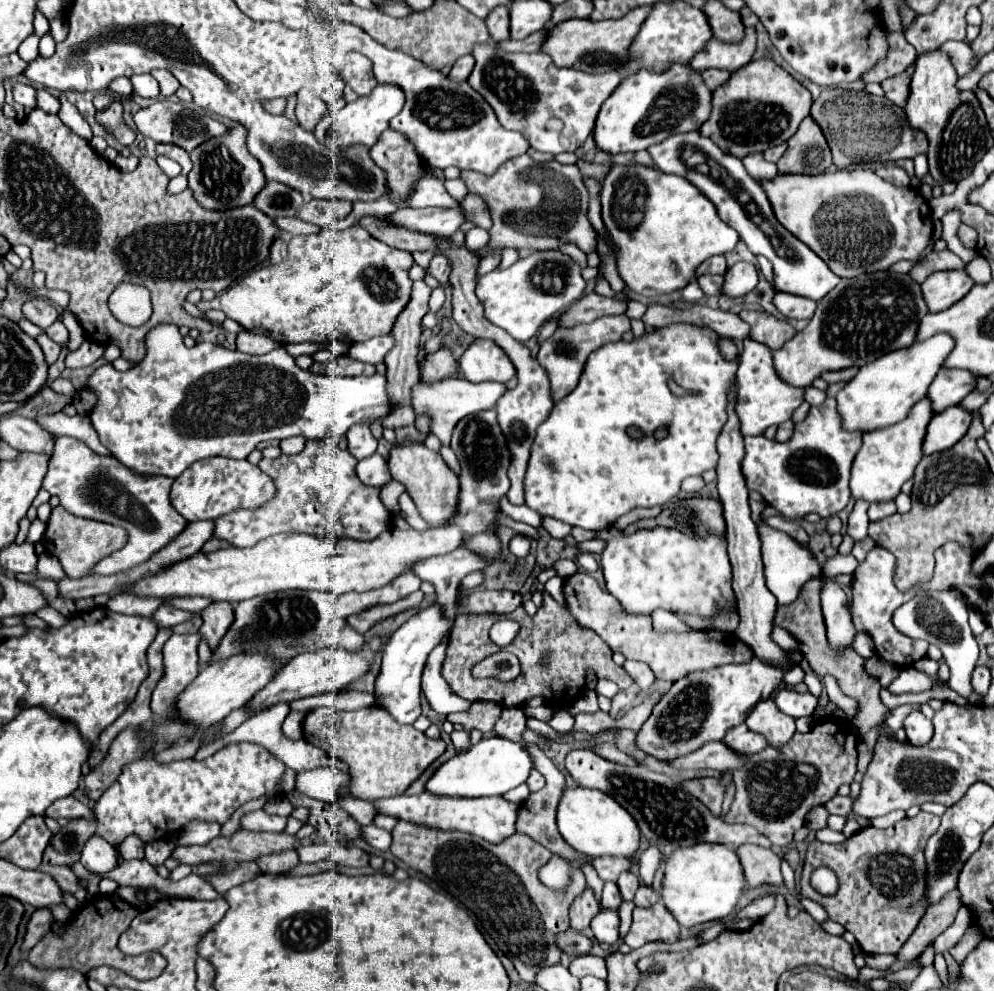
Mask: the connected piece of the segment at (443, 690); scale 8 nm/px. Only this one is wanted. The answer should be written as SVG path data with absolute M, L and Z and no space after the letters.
M448 638L442 640L442 644L438 644L430 656L428 662L424 666L424 674L422 674L422 692L426 694L430 706L440 712L440 714L450 714L450 712L462 712L470 708L470 702L454 696L450 692L450 688L446 686L444 678L440 676L440 668L442 668L442 660L444 660L444 650L446 650L446 642Z

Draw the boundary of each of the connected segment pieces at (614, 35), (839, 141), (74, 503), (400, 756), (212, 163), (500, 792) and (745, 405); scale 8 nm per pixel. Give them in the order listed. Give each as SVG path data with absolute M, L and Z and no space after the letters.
M638 6L632 12L628 12L622 18L616 20L568 20L558 26L552 26L552 32L548 32L548 40L544 40L542 52L546 52L556 66L562 68L574 68L586 74L604 74L620 70L628 60L628 48L636 38L636 32L640 32L640 26L652 12L652 6Z
M824 88L818 100L814 100L810 116L822 128L836 168L848 168L860 162L892 162L900 158L914 158L928 150L926 134L910 126L900 106L886 98L872 96L866 90Z
M58 436L54 442L52 460L48 464L48 476L42 486L52 496L58 496L60 506L68 512L128 530L128 544L100 560L90 570L90 574L116 574L146 562L154 552L164 548L174 536L178 536L178 532L186 528L188 522L170 504L172 482L174 480L168 476L140 476L120 464L114 456L96 454L76 438Z
M378 706L352 712L316 708L304 718L302 732L306 742L348 764L352 792L364 800L404 794L408 786L418 780L418 776L446 750L444 740L432 740L424 732L418 732L414 726L398 724L384 708Z
M232 124L226 134L214 136L212 140L202 142L190 152L190 160L194 164L192 172L188 174L188 186L194 190L196 200L204 204L204 208L224 210L224 208L238 208L252 204L252 196L264 188L266 178L260 168L260 162L244 148L244 126Z
M484 736L476 746L472 746L464 754L456 754L448 762L444 762L436 774L428 780L426 790L432 794L442 796L464 796L464 798L478 798L478 796L504 796L508 790L520 786L530 776L534 768L528 750L512 740L500 736Z
M744 340L744 352L738 358L738 372L736 380L740 384L738 392L738 404L736 412L740 416L742 424L742 434L752 436L752 434L762 434L768 426L772 424L782 424L792 418L794 410L804 402L804 388L790 386L784 382L772 362L772 352L764 344L756 344L754 340Z

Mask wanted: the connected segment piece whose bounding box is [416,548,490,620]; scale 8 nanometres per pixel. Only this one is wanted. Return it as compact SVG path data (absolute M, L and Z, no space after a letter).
M458 548L448 556L434 556L416 564L416 574L436 588L436 596L444 606L446 616L454 620L456 590L460 588L462 578L470 572L484 570L486 566L490 566L490 558L480 556L468 548Z

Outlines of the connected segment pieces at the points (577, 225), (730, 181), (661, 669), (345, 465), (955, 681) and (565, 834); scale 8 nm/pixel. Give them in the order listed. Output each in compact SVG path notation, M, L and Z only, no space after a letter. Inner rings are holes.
M528 154L516 156L504 162L492 176L464 170L462 180L466 182L470 192L476 192L484 198L486 204L492 204L492 220L494 226L490 230L490 244L484 250L478 250L478 256L484 256L492 248L534 248L534 250L550 250L558 248L566 242L578 244L584 252L596 250L596 232L588 224L588 192L582 182L582 174L578 166L562 166L556 160L552 162L534 162ZM506 186L542 186L544 198L536 208L516 210L514 192L510 194L510 206L506 202Z
M700 132L676 134L648 148L648 154L662 172L680 174L688 178L694 186L698 186L704 196L714 202L720 218L736 228L748 250L772 262L774 290L820 300L840 282L840 278L832 274L832 270L818 254L814 254L804 242L800 242L776 220L764 188L754 178L750 178L744 164L736 156L722 152L710 138L704 138Z
M584 570L564 580L566 606L576 616L578 624L594 630L612 648L612 652L624 654L628 660L638 660L650 666L658 680L676 682L692 670L708 670L720 664L744 664L754 652L736 636L722 630L690 630L690 632L656 632L650 616L628 614L620 602L604 592L598 582Z
M308 440L302 452L294 456L280 454L276 460L262 458L258 466L272 478L276 486L274 498L258 508L240 508L214 520L214 536L220 540L228 540L236 548L250 548L260 540L280 532L308 532L316 536L348 536L354 540L374 540L382 530L392 526L390 512L380 502L380 490L362 484L362 480L356 476L356 460L352 460L352 454L348 450L330 446L324 440Z
M934 592L934 594L918 594L914 600L908 604L902 604L894 616L892 622L896 630L910 638L922 638L928 644L936 644L942 654L944 662L950 666L950 688L958 692L962 698L970 698L972 686L970 686L970 676L978 660L978 644L976 638L972 636L972 630L968 626L968 608L956 592Z
M590 788L566 790L558 804L558 830L562 838L586 856L634 856L640 844L640 830L632 816L610 796Z

